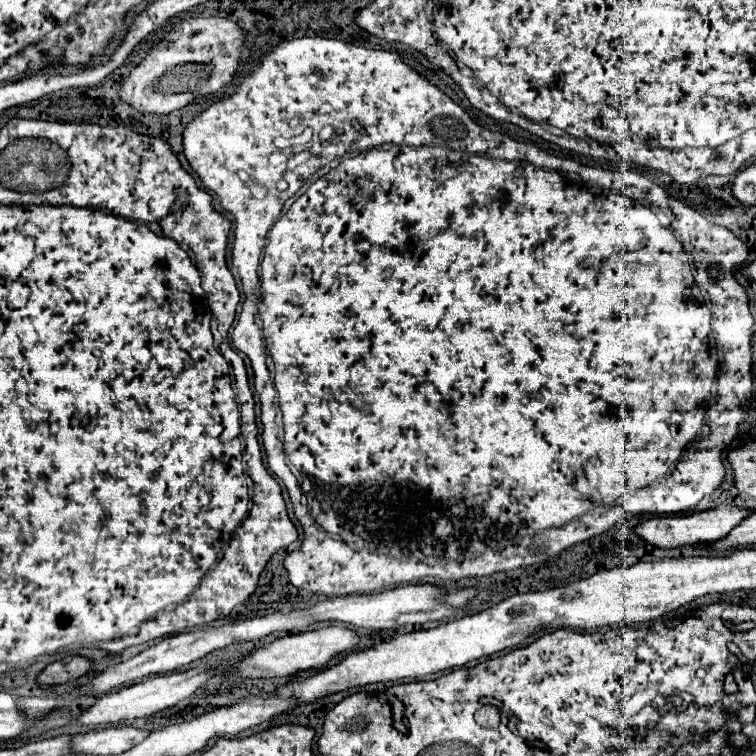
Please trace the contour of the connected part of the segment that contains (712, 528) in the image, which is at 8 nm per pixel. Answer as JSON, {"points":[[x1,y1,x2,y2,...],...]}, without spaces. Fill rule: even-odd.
{"points":[[716,506,704,512,696,512,696,514,688,514,688,516,652,516,648,520,642,520,640,524,636,524,632,530,636,532,636,536,640,536,644,542,656,546,656,548,684,548,684,546,694,546,694,544,708,544,708,542,716,542,722,536,726,536,736,524,740,524,750,512,744,508,736,508,736,506]]}

